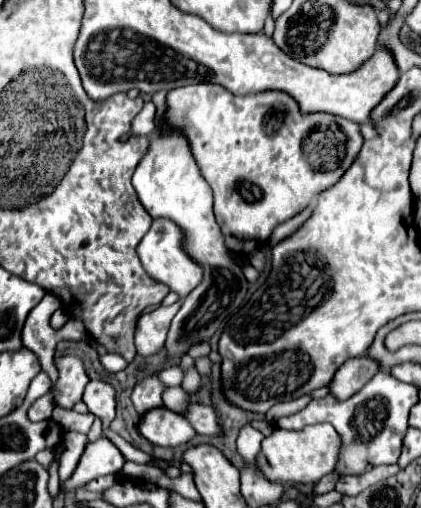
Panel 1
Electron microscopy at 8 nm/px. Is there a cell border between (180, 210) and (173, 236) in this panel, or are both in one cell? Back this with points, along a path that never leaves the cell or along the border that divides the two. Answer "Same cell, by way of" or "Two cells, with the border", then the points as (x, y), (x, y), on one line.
Two cells, with the border (153, 218), (171, 219), (179, 228), (182, 228), (185, 233), (184, 249), (187, 251), (187, 254), (191, 255), (191, 258), (196, 259), (201, 265)

